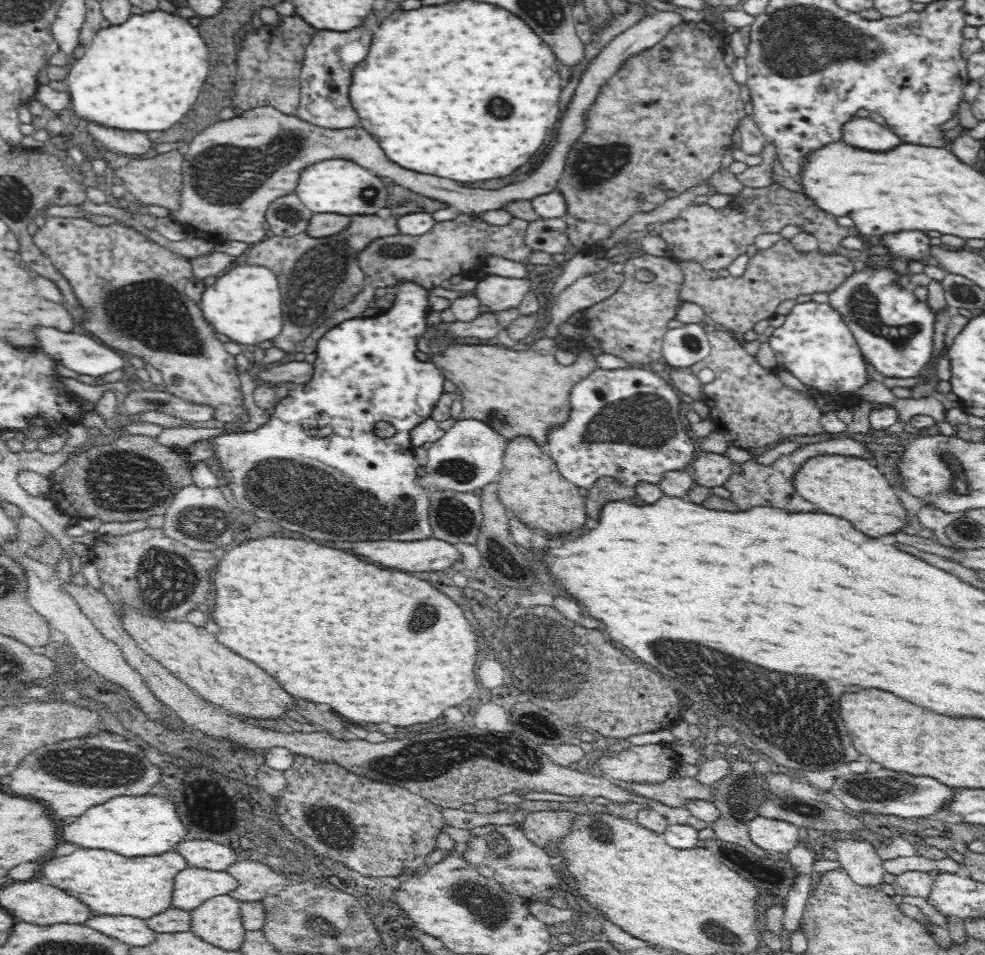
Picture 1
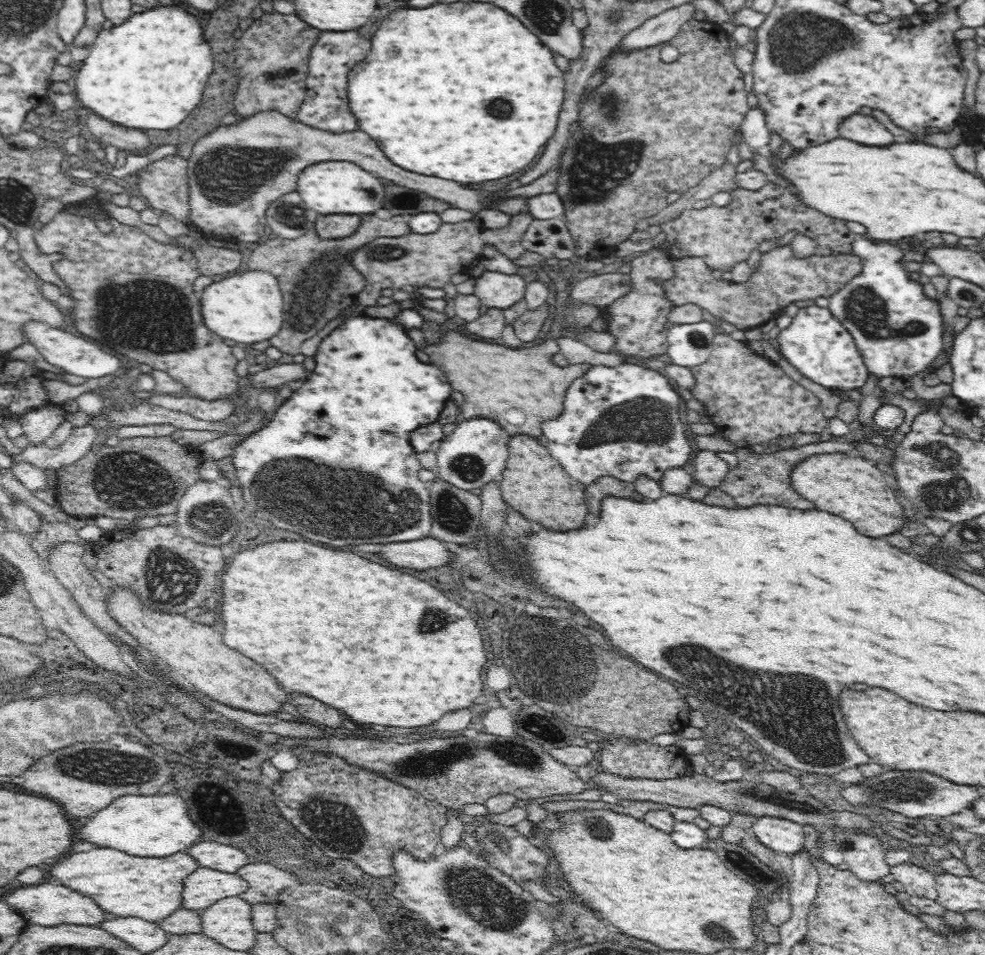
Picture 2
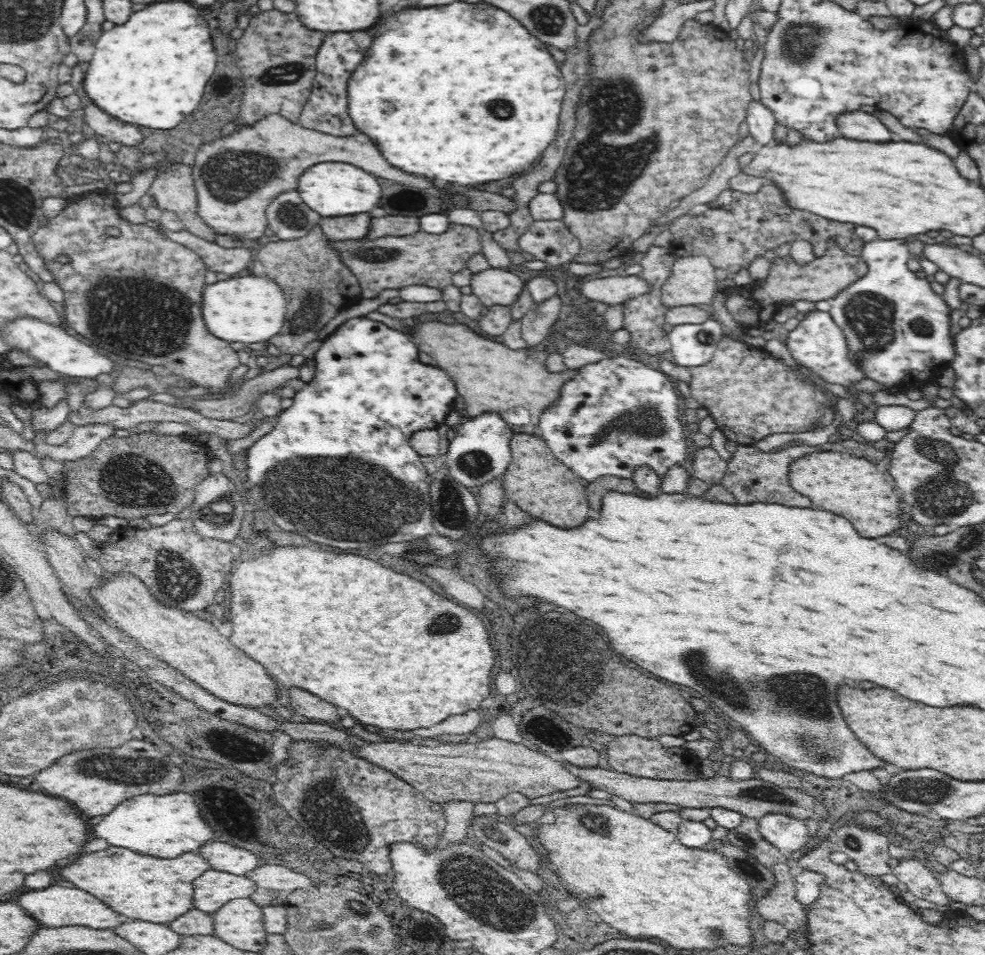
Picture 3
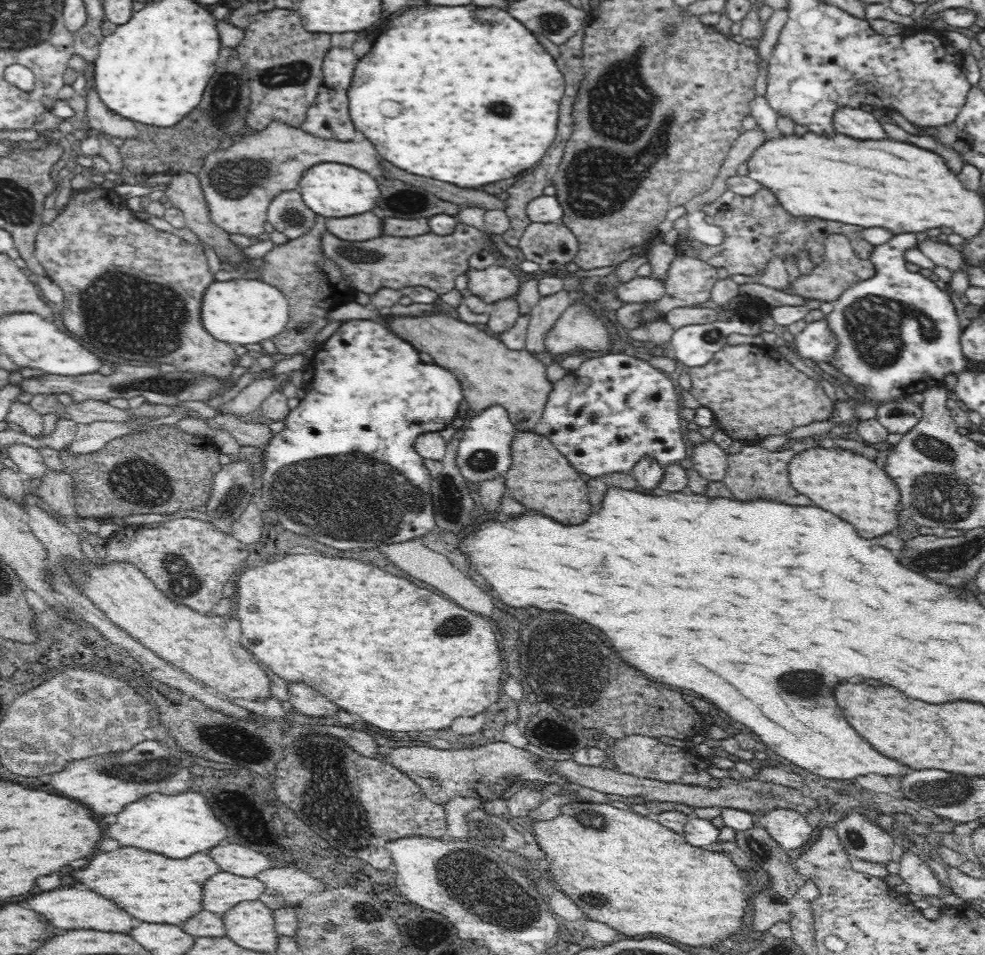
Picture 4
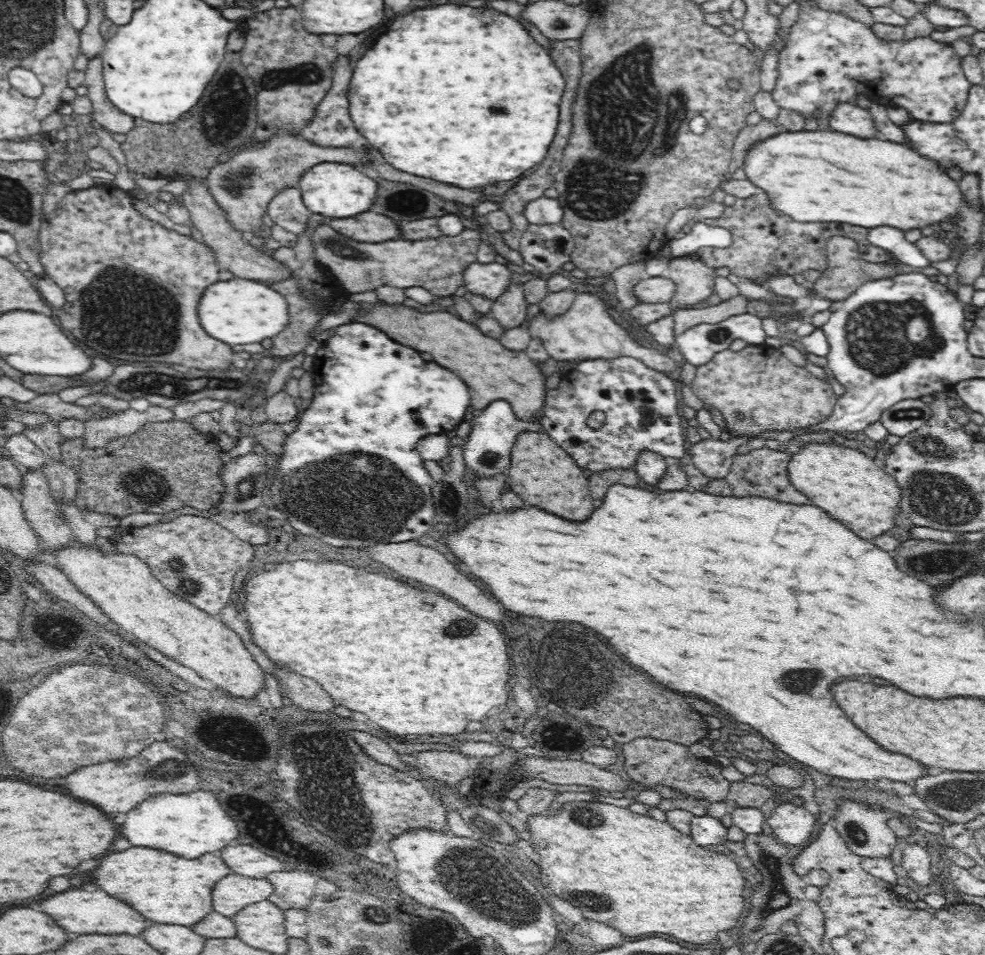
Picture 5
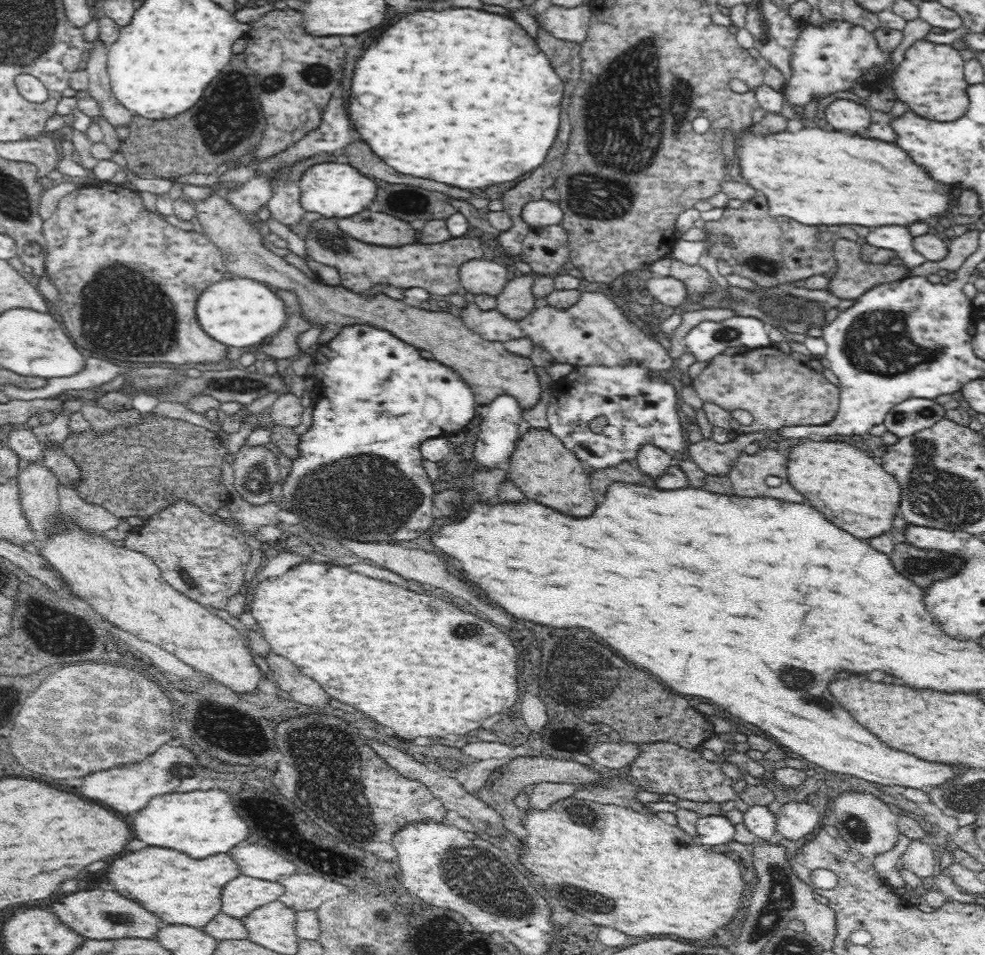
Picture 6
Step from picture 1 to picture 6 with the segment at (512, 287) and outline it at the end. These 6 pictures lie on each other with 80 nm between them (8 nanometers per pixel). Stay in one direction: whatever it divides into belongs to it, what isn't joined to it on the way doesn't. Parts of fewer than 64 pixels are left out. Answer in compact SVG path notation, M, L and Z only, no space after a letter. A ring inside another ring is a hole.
M472 259L461 266L463 287L473 295L498 296L515 274L509 267L486 259Z

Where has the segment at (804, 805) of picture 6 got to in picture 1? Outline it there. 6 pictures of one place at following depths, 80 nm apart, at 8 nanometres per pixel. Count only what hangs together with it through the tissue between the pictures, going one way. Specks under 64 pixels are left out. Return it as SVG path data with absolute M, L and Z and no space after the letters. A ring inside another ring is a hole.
M758 816L747 825L748 837L758 848L765 851L787 852L799 838L798 828L782 820Z

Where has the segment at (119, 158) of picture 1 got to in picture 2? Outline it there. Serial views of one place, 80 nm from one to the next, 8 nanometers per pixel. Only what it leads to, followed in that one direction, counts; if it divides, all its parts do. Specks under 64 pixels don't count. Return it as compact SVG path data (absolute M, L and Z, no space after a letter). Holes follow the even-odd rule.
M180 153L168 155L157 160L145 168L136 170L130 175L126 175L126 180L132 176L136 178L136 195L142 196L146 200L149 208L167 212L175 219L188 224L186 219L186 198L188 198L188 160L183 158Z

